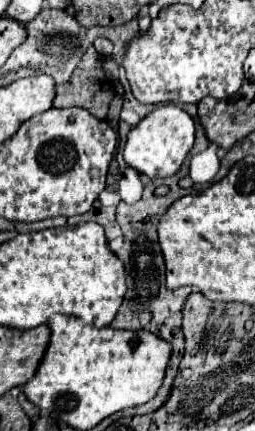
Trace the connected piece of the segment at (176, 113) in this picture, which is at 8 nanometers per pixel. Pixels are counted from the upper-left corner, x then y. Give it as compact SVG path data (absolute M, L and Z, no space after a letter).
M162 105L146 115L136 127L132 127L124 147L124 161L146 177L172 177L178 173L188 151L192 149L194 137L194 119L178 105Z

